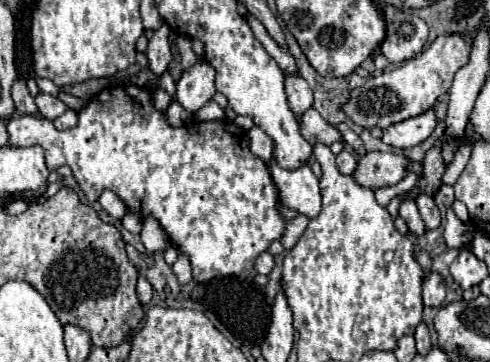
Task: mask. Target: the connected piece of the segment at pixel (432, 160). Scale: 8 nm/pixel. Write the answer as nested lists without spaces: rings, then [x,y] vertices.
[[[444,132],[444,134],[438,138],[438,142],[436,142],[436,144],[426,152],[426,156],[422,158],[422,174],[418,176],[416,186],[414,186],[412,190],[404,192],[404,194],[394,196],[394,198],[390,200],[388,212],[390,212],[392,218],[398,216],[398,208],[400,208],[400,204],[402,204],[404,200],[414,200],[418,194],[436,196],[436,192],[438,192],[440,186],[442,186],[442,176],[444,176],[444,172],[446,172],[446,168],[448,168],[448,164],[446,164],[444,158],[442,158],[442,146],[448,144],[448,142],[452,142],[452,140],[454,140],[458,146],[462,146],[462,144],[468,140],[468,136],[464,134],[464,136],[460,136],[460,138],[454,138],[454,136],[450,136],[450,134]]]

